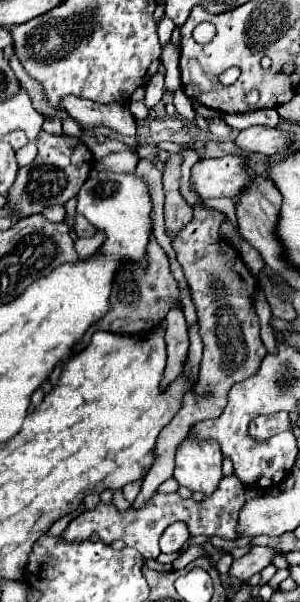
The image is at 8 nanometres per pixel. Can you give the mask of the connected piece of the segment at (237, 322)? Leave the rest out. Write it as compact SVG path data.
M204 203L194 205L192 221L178 233L174 239L174 249L178 263L184 269L188 287L192 291L192 301L196 305L200 337L204 341L204 357L200 363L200 383L196 385L198 393L212 393L210 397L184 397L182 409L164 427L160 433L160 441L156 443L156 465L148 471L148 477L142 483L142 489L132 503L132 509L140 509L148 499L156 495L156 489L172 477L174 471L174 453L190 431L190 425L196 421L218 417L226 405L228 389L256 373L260 361L264 359L266 347L260 339L260 323L254 309L254 291L256 279L246 271L246 265L240 261L238 253L224 241L220 233L220 225L226 221L226 215L214 207L206 207Z

